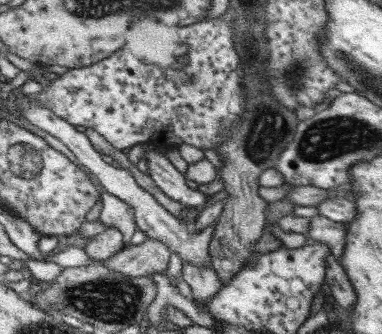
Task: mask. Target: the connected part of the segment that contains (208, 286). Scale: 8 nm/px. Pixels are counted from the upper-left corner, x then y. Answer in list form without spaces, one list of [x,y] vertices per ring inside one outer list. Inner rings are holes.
[[[182,263],[181,278],[191,289],[192,301],[197,306],[213,299],[213,295],[221,287],[221,282],[215,275],[211,264],[209,267],[195,267],[191,263]]]

